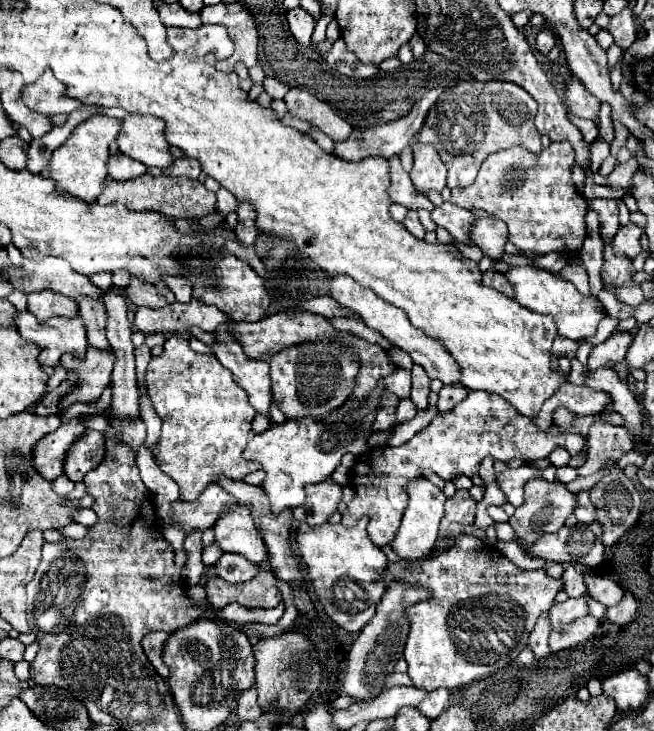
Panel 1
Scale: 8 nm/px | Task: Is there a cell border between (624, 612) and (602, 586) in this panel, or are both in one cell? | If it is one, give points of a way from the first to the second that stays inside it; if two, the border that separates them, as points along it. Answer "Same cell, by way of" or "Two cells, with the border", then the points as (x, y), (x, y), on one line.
Two cells, with the border (608, 608), (612, 607), (614, 604), (617, 604), (622, 599), (623, 592), (621, 585)

